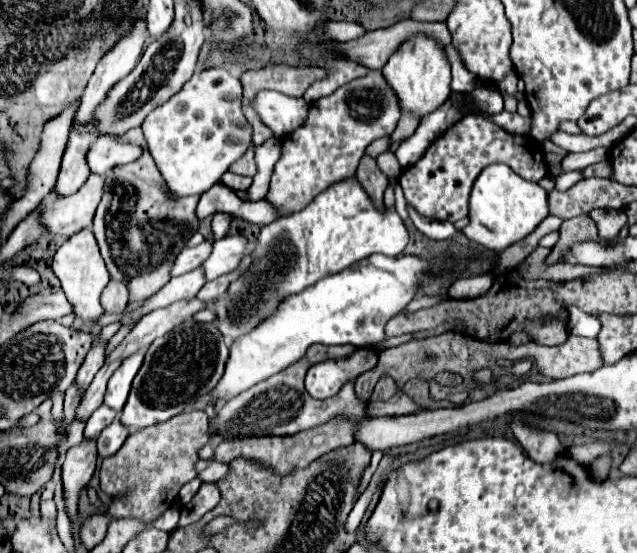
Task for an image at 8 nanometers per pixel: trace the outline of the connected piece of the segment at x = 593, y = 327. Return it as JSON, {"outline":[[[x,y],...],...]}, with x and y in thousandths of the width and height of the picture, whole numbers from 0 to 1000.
{"outline":[[[895,552],[892,555],[895,566],[895,602],[898,606],[914,606],[914,609],[936,609],[942,602],[942,577],[932,570],[920,570],[907,557]]]}

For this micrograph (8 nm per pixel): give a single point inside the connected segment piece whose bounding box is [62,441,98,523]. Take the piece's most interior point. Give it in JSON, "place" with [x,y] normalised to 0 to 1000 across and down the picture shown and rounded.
{"place":[126,837]}

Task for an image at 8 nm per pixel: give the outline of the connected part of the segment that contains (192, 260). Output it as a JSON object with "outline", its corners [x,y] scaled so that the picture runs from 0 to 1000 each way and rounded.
{"outline":[[[317,436],[317,439],[308,443],[308,447],[292,447],[292,450],[276,465],[276,472],[273,472],[270,486],[267,486],[267,497],[270,497],[270,501],[279,501],[279,497],[289,497],[289,494],[295,494],[295,490],[314,483],[314,479],[327,468],[330,454],[333,454],[333,439],[330,439],[330,436]]]}

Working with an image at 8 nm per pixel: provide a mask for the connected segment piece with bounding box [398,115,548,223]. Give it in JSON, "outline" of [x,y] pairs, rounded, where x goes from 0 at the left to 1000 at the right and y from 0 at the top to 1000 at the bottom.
{"outline":[[[732,208],[719,222],[713,222],[697,244],[691,244],[653,298],[634,306],[625,320],[625,331],[634,342],[641,374],[653,378],[672,396],[700,396],[716,403],[735,392],[738,342],[760,302],[772,295],[794,295],[826,327],[845,331],[860,316],[851,277],[851,259],[838,255],[832,244],[816,248],[785,233],[782,226],[750,208]]]}

